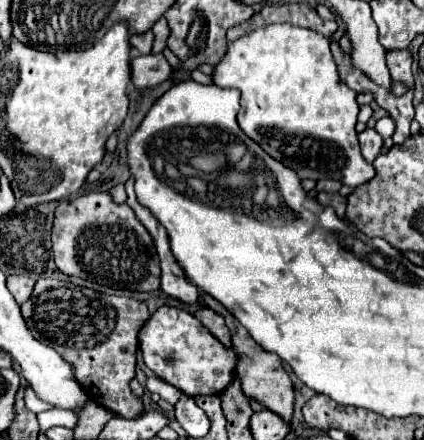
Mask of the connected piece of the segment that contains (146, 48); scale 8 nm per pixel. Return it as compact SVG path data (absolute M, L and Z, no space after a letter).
M145 32L145 34L133 34L131 36L131 46L139 52L139 54L149 54L151 52L151 44L153 44L153 32Z

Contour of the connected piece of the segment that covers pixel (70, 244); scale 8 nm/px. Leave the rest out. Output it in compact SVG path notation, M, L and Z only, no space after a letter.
M91 192L73 200L61 200L51 228L57 268L67 276L85 278L111 288L137 292L159 290L159 260L153 240L127 204L115 204L107 192Z

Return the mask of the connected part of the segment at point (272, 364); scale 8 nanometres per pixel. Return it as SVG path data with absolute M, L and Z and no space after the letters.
M203 296L205 298L205 306L213 308L217 314L221 314L225 318L225 324L231 328L231 338L233 338L233 350L237 354L237 376L241 378L241 386L245 390L245 394L253 400L259 400L265 404L265 408L277 412L279 416L283 416L283 420L291 420L293 414L293 386L291 380L287 376L287 372L281 366L281 360L277 356L273 356L271 352L265 352L251 336L249 332L229 314L225 312L225 308L221 308L211 296Z

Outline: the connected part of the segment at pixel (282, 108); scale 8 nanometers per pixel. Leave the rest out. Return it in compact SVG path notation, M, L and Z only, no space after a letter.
M269 24L255 28L227 44L227 52L213 68L211 78L213 84L221 88L237 88L241 92L241 110L237 114L237 122L241 130L271 158L293 168L299 178L333 178L351 188L357 188L375 176L375 168L373 164L365 162L359 152L355 132L359 114L359 104L355 100L357 94L339 78L337 64L331 56L331 42L339 41L345 32L337 30L333 36L325 38L319 32L291 24Z

